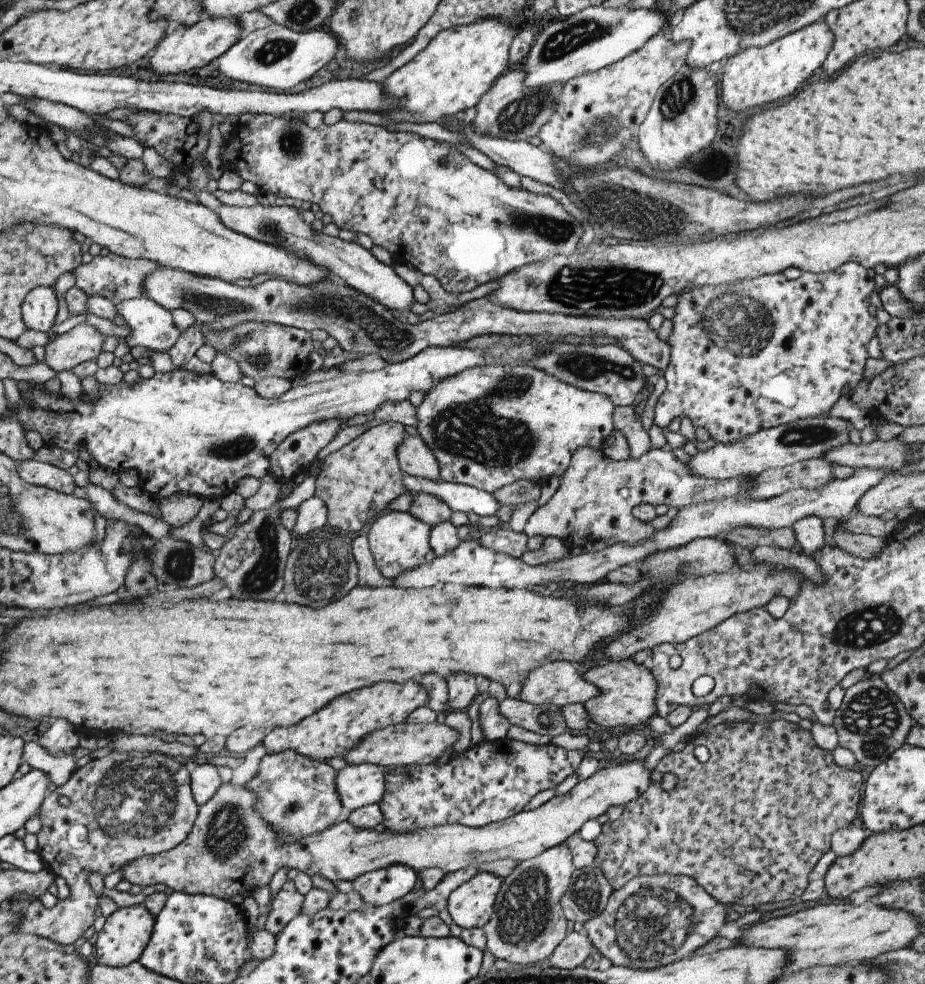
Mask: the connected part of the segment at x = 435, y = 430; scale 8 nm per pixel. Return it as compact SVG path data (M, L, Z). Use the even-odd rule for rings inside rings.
M514 364L512 366L482 366L482 368L470 368L466 372L460 372L456 376L450 376L446 380L442 380L440 384L436 384L434 388L430 388L430 392L426 392L422 404L416 408L416 420L418 420L418 434L421 440L432 450L434 457L440 464L440 479L448 483L464 484L472 486L476 489L494 494L496 490L510 486L518 480L530 480L534 484L543 484L547 482L552 476L562 476L566 472L566 468L570 465L570 460L574 452L578 448L590 446L594 450L601 449L604 440L613 434L614 427L614 410L616 406L614 402L604 394L580 390L580 388L570 386L562 380L558 380L556 376L550 376L542 370L536 369L525 364Z

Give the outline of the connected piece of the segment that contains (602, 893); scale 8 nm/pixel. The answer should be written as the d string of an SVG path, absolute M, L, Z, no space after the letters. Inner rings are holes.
M593 865L574 870L570 887L560 900L565 918L570 922L584 924L600 916L612 892L612 886L604 878L600 868Z

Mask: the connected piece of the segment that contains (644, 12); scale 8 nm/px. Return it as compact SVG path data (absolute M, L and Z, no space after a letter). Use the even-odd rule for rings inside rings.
M600 4L597 7L585 8L575 15L562 18L558 22L550 24L540 33L536 32L531 49L522 62L522 70L527 72L526 86L528 88L542 88L542 86L553 82L566 83L567 80L581 74L600 70L640 50L651 37L663 31L667 26L667 14L654 9L654 6L651 9L629 8L628 5L605 8Z

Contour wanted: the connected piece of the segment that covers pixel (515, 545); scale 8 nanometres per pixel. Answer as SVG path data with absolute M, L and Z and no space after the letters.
M491 528L477 535L477 542L485 548L519 559L527 552L527 540L523 532L501 528Z

